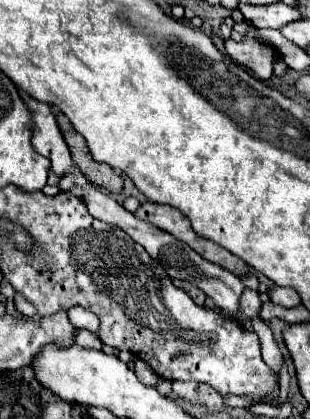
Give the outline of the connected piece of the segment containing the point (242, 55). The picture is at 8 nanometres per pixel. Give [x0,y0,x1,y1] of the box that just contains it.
[227,36,277,80]

